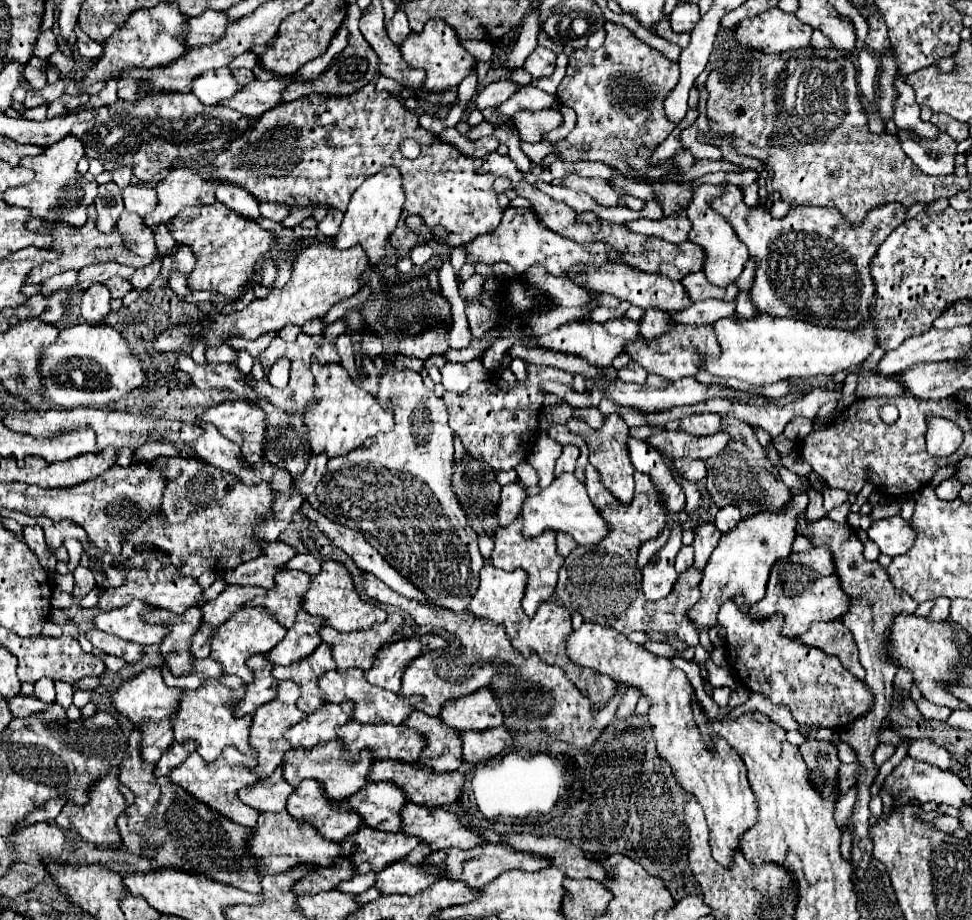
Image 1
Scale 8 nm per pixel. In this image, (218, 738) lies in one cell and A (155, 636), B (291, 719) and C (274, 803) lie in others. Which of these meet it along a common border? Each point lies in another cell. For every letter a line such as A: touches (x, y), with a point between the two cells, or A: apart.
A: apart
B: touches (249, 738)
C: apart

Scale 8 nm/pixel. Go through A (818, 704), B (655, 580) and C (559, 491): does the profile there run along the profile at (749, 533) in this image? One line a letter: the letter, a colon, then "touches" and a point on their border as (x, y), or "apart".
A: touches (725, 600)
B: apart
C: apart

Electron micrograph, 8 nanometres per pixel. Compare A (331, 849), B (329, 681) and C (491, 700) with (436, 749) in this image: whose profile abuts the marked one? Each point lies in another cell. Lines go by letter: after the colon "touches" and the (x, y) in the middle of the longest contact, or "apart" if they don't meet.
A: apart
B: touches (409, 716)
C: touches (448, 725)

